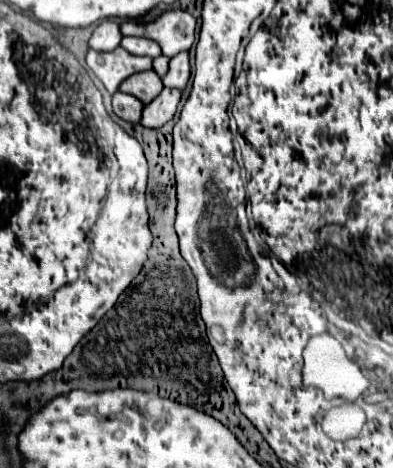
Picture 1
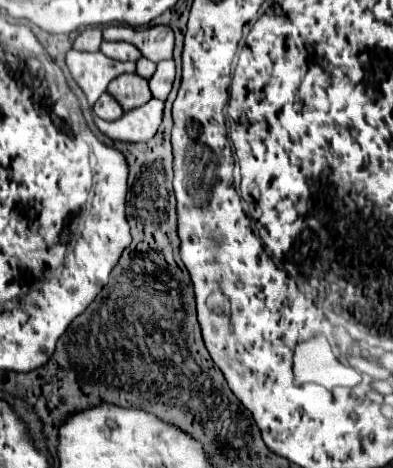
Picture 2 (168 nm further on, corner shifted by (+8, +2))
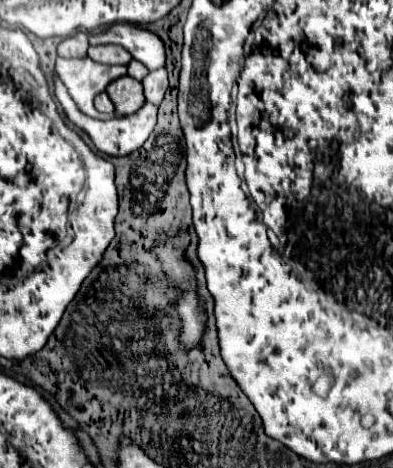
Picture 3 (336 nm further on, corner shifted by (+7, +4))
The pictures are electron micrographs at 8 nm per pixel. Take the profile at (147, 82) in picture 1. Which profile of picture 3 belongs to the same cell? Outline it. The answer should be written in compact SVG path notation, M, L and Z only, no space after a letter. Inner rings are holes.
M129 75L109 83L107 95L111 97L119 115L131 115L145 105L145 97L141 93L141 83L133 81Z

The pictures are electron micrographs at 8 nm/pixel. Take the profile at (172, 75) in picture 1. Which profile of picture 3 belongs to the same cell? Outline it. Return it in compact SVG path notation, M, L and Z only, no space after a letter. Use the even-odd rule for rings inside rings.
M165 67L151 71L151 73L149 73L141 83L143 83L145 101L147 101L147 103L153 103L153 105L159 105L159 103L163 101L163 95L165 95L167 87L169 87Z

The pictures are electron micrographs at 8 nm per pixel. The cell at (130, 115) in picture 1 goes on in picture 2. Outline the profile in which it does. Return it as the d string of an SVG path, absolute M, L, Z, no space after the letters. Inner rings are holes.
M104 93L94 103L94 113L104 121L116 121L116 119L120 119L124 115L124 109L120 107L120 103L110 93Z

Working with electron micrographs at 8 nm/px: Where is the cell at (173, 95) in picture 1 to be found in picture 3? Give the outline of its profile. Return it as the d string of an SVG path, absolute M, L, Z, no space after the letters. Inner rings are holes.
M55 77L55 97L57 101L61 103L63 111L65 111L65 117L77 125L81 131L85 131L89 135L89 139L93 141L93 145L97 147L97 151L105 153L105 155L111 155L111 157L125 157L133 151L137 151L149 137L149 133L153 131L153 125L157 123L157 107L155 105L149 105L145 103L137 113L133 115L127 115L127 117L115 117L111 121L97 121L97 119L91 119L91 117L85 117L83 113L79 113L77 105L73 103L73 99L69 97L65 85L61 83L59 77Z

